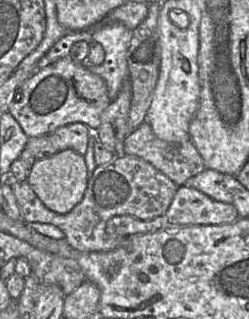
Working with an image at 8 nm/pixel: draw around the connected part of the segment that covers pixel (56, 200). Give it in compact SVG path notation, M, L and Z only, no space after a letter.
M72 149L57 152L46 159L36 160L27 176L28 184L42 203L58 214L70 212L82 200L88 180L84 156Z

